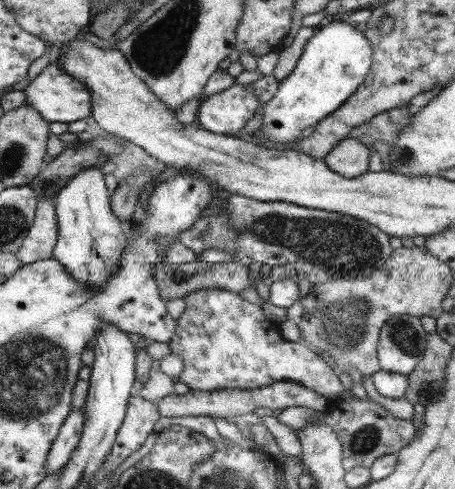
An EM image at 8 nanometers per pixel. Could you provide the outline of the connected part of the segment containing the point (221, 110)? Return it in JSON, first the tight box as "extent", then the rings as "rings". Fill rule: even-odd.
{"extent":[197,84,262,136],"rings":[[[251,84],[232,85],[228,90],[203,99],[197,110],[197,121],[201,127],[226,136],[237,135],[243,126],[252,118],[256,109],[262,106],[258,97],[251,91]]]}

